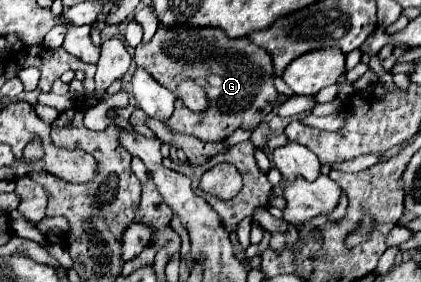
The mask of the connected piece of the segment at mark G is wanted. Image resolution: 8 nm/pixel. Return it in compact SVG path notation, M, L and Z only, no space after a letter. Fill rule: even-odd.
M159 26L159 30L155 32L155 36L149 42L141 42L135 48L133 58L135 58L137 66L145 68L161 86L165 86L171 92L175 92L179 82L183 82L183 80L195 80L207 92L209 106L203 112L189 110L177 98L175 110L173 110L169 122L165 122L165 126L169 126L169 130L181 132L181 134L191 134L203 142L219 142L239 126L249 128L249 130L257 128L259 122L263 120L263 116L273 110L275 100L277 100L277 90L273 88L273 82L271 82L271 76L273 76L271 56L263 48L255 46L249 38L225 38L223 30L199 28L199 26L195 26L195 28L193 26L175 26L173 30L165 30L165 26Z

